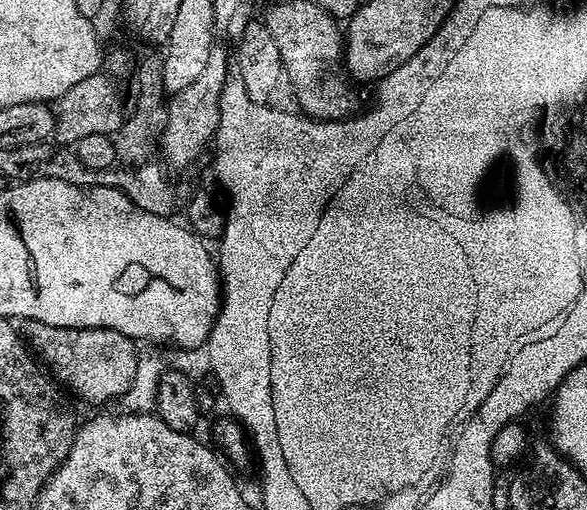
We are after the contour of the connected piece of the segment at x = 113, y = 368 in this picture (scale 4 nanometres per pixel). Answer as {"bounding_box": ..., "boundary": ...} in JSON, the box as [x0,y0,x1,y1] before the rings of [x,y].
{"bounding_box":[19,318,139,408],"boundary":[[[34,318],[24,319],[20,323],[19,330],[24,341],[31,347],[32,353],[51,371],[52,377],[66,391],[74,390],[83,401],[97,406],[93,408],[104,407],[101,405],[111,401],[112,398],[113,401],[120,399],[121,395],[127,392],[127,388],[131,388],[131,380],[135,380],[139,346],[134,339],[123,336],[123,332],[115,332],[107,328],[59,328],[37,322]]]}

